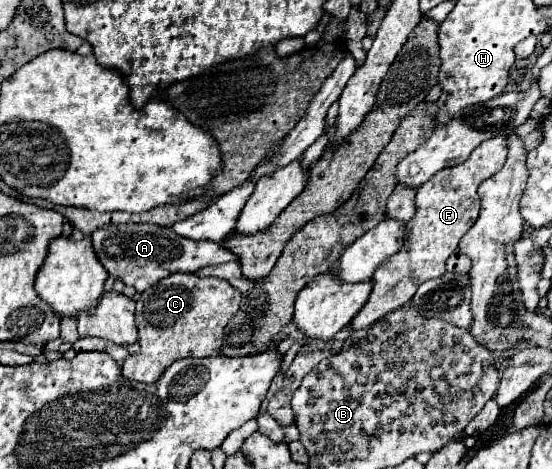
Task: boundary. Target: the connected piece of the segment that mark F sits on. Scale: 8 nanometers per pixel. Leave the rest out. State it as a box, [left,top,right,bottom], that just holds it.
[349,136,505,330]

